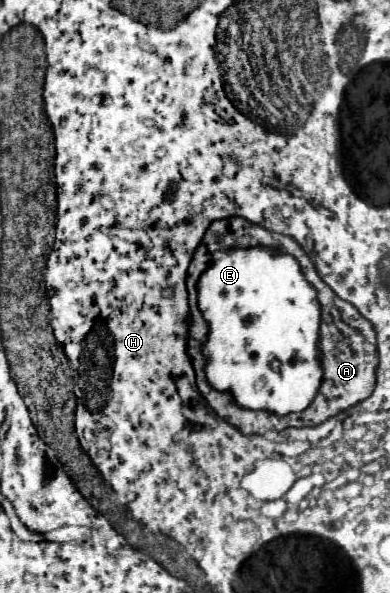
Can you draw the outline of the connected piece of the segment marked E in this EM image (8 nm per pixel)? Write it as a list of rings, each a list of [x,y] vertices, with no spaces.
[[[232,247],[212,253],[210,265],[196,281],[198,309],[208,323],[208,337],[202,343],[208,385],[220,393],[232,393],[242,409],[270,411],[276,415],[300,413],[316,397],[322,385],[320,361],[320,301],[318,291],[306,281],[300,263],[284,249]]]

